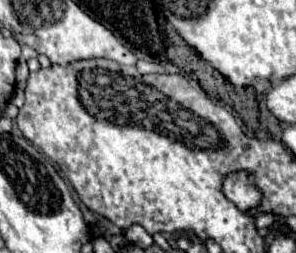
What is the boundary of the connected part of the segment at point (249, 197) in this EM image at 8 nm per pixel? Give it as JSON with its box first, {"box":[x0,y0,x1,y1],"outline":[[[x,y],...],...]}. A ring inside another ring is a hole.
{"box":[222,170,262,212],"outline":[[[236,170],[222,178],[224,196],[238,206],[238,210],[248,212],[262,202],[262,192],[256,186],[254,176],[248,170]]]}

